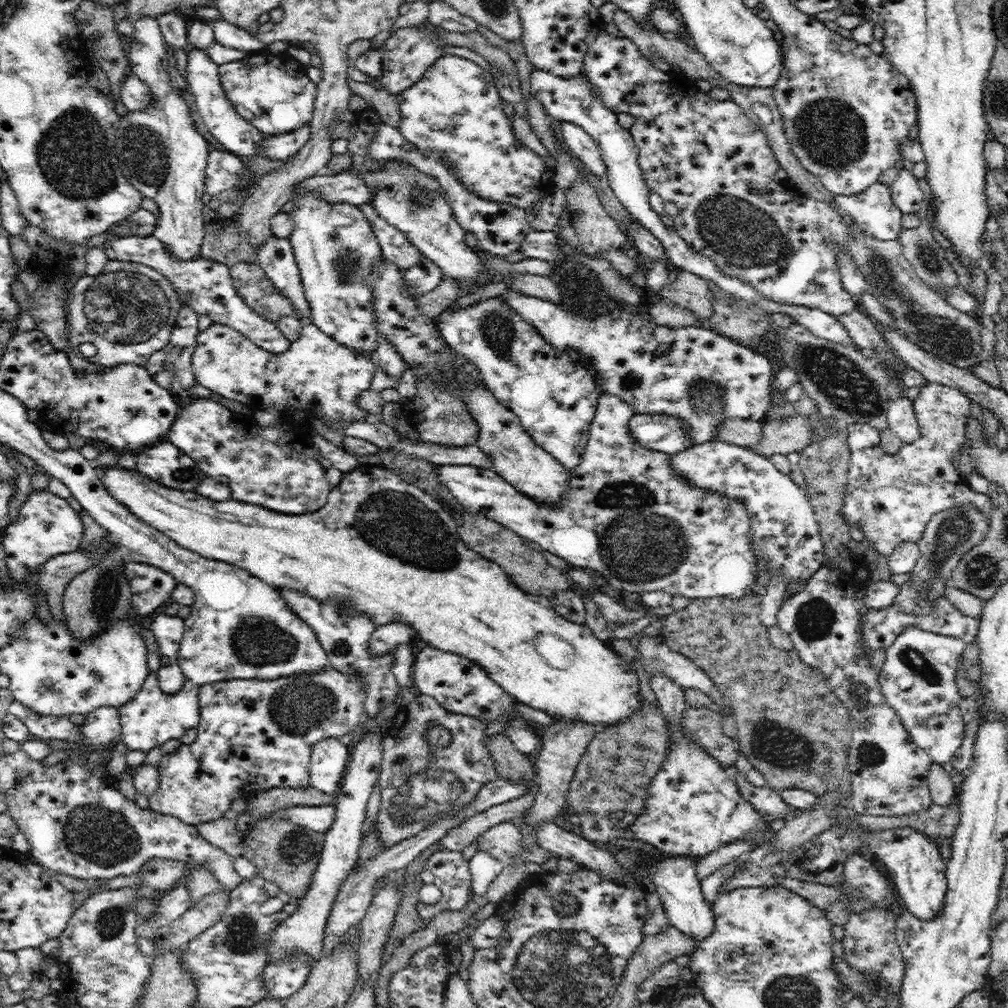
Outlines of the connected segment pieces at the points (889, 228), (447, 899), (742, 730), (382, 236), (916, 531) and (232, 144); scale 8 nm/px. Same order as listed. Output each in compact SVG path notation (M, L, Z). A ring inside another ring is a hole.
M605 30L601 31L598 37L594 39L594 42L590 44L589 51L584 57L582 73L586 75L586 78L594 85L594 88L600 92L604 107L612 109L616 114L619 112L630 113L635 118L635 122L629 128L629 131L632 133L638 150L638 165L642 170L644 183L646 183L646 187L650 189L650 192L657 192L664 201L668 200L676 204L679 215L672 219L673 230L690 245L692 250L712 258L712 261L716 262L720 271L724 271L730 277L740 278L740 280L750 284L756 291L760 292L760 295L764 295L764 298L776 303L804 305L811 309L819 308L835 317L852 312L855 309L860 309L857 298L844 289L838 265L836 265L836 252L838 250L847 251L846 242L850 238L850 227L848 227L848 224L842 222L842 216L852 216L856 223L856 228L865 232L866 236L873 236L880 240L897 240L903 228L903 212L894 204L891 197L891 188L888 185L878 181L857 194L848 196L836 195L834 200L830 202L816 199L804 201L804 198L802 198L802 201L796 204L797 197L792 191L785 188L783 181L776 179L776 171L781 167L770 148L770 143L768 143L766 135L764 135L758 125L752 123L744 115L740 106L731 98L723 101L711 99L707 93L702 92L697 87L693 79L688 78L683 72L677 73L670 70L665 73L662 70L658 70L650 60L641 54L639 48L629 38L624 36L612 37Z
M443 849L433 853L420 872L420 881L422 885L432 884L442 891L436 904L424 904L420 900L416 906L426 926L444 910L461 910L472 894L469 861L464 859L462 851Z
M763 592L748 593L739 599L732 599L731 597L712 597L703 599L692 599L689 605L679 611L675 611L673 614L663 618L663 630L661 635L656 636L661 644L671 651L678 652L682 656L694 661L696 666L700 667L709 677L714 681L714 684L718 687L719 693L727 698L731 708L731 712L735 716L736 723L736 741L739 746L739 753L744 754L750 765L758 769L765 778L765 784L775 791L788 788L801 788L808 792L814 793L816 796L820 796L826 793L832 786L839 788L840 792L849 796L851 794L850 788L850 776L851 769L848 764L848 754L851 745L852 738L852 723L850 722L850 715L848 715L848 708L846 705L834 695L834 691L828 687L824 675L820 675L820 671L812 666L808 666L800 659L793 660L787 651L775 648L769 640L767 633L767 626L760 621L760 606L763 599Z
M370 203L358 207L362 209L362 213L366 215L371 224L375 238L380 243L383 258L396 264L402 271L412 268L412 265L416 264L422 255L420 250L408 240L403 232L384 221L384 218L376 212Z
M926 383L918 397L913 400L913 408L917 414L920 439L912 443L904 443L896 454L888 454L881 447L879 432L866 423L850 424L844 427L848 436L850 460L848 462L848 482L842 518L848 525L855 524L862 532L864 539L872 543L880 555L889 556L898 544L910 541L917 543L924 532L925 526L932 516L938 512L946 512L950 508L976 508L990 517L994 508L989 497L980 497L970 485L963 481L963 476L954 465L956 454L963 449L966 418L970 415L971 401L956 388L938 384Z
M186 47L186 53L188 53L188 64L184 74L188 89L194 95L198 112L209 131L224 148L243 159L261 154L264 134L236 112L222 88L219 65L210 58L207 50Z

